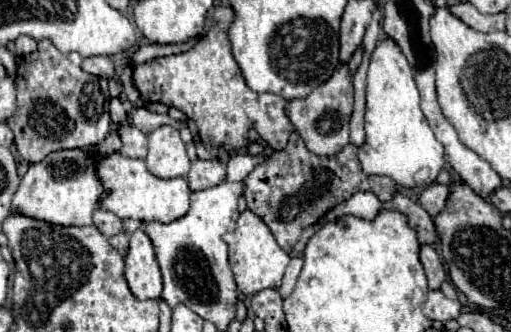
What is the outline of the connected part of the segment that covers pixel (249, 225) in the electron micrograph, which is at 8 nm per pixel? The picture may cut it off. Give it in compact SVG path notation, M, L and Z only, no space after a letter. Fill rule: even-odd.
M251 210L241 212L237 218L237 228L233 232L227 232L223 236L223 240L229 246L229 264L235 274L237 288L245 296L253 296L265 288L279 288L281 286L281 278L283 278L283 272L285 272L291 256L279 248L271 230L257 214L253 214Z

